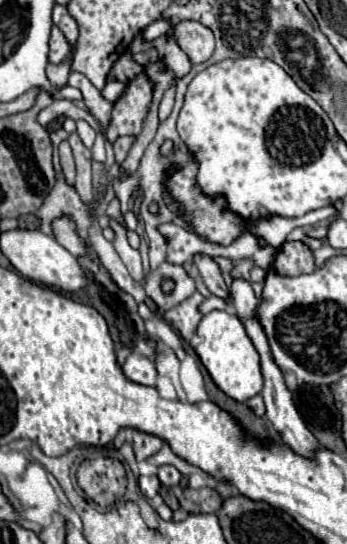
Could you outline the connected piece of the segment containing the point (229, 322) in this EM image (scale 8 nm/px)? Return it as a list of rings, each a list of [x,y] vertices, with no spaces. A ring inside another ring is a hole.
[[[212,310],[210,314],[202,316],[198,324],[200,344],[196,346],[196,354],[200,356],[202,364],[210,372],[214,384],[230,398],[238,402],[246,402],[248,398],[256,396],[262,390],[262,370],[260,370],[260,354],[252,346],[252,340],[246,334],[244,324],[238,316],[232,316],[224,310]]]

